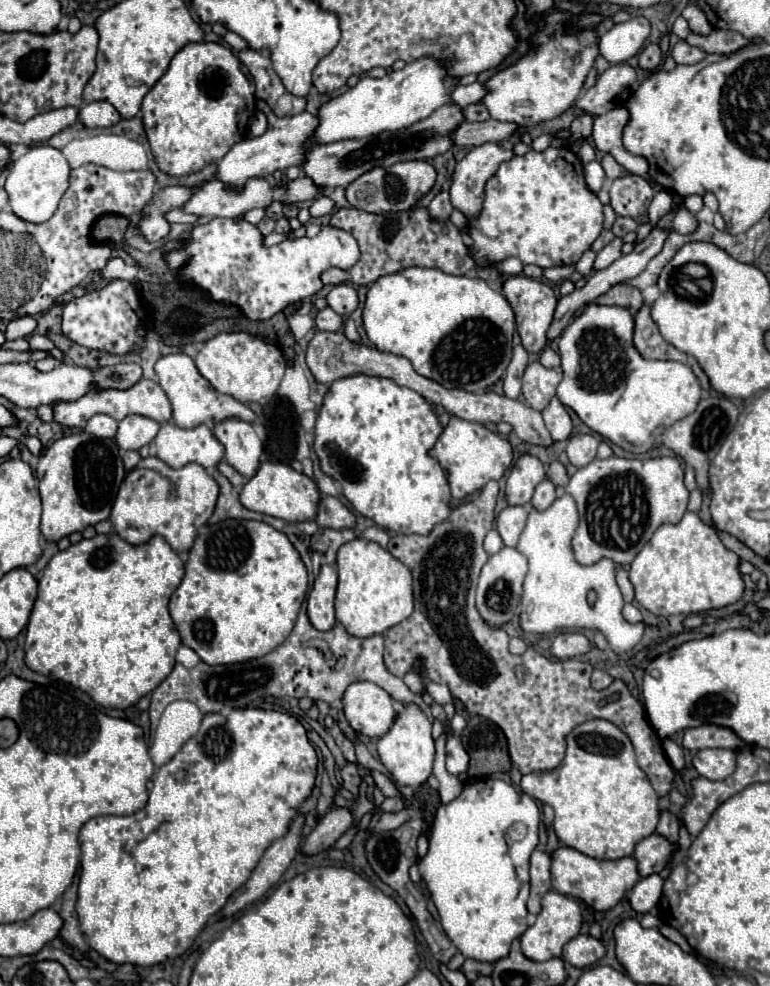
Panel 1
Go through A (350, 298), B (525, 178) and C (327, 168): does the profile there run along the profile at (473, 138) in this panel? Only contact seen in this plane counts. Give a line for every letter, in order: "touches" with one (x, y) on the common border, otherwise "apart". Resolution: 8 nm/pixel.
A: apart
B: apart
C: touches (452, 131)

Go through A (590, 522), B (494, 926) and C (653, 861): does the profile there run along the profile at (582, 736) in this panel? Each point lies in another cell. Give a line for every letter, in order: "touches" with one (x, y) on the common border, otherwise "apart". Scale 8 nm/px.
A: apart
B: touches (530, 795)
C: touches (639, 841)

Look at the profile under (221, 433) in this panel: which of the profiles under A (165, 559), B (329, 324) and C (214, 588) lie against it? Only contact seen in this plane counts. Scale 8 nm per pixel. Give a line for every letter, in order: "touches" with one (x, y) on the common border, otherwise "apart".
A: apart
B: apart
C: apart

